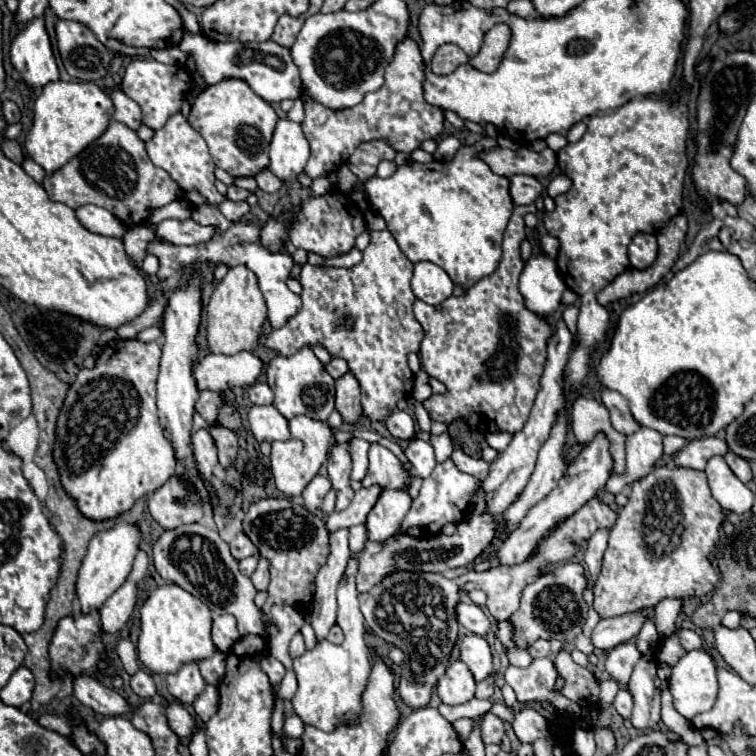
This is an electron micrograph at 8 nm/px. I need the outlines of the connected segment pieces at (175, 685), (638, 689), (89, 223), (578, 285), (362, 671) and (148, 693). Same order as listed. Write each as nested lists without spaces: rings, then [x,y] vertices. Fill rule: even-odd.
[[[187,663],[175,675],[167,675],[167,691],[181,703],[191,705],[205,689],[197,663]]]
[[[637,665],[629,691],[633,695],[635,707],[631,715],[631,723],[639,731],[649,731],[661,721],[661,681],[657,677],[657,665]]]
[[[83,205],[81,209],[77,209],[77,217],[93,233],[99,233],[99,235],[115,235],[115,237],[121,237],[123,235],[121,221],[117,217],[113,217],[103,207]]]
[[[641,97],[613,113],[589,117],[585,135],[557,153],[559,171],[573,179],[573,187],[555,199],[557,207],[545,213],[543,223],[549,235],[561,243],[559,275],[567,287],[581,295],[575,347],[565,365],[565,405],[569,395],[583,387],[591,353],[605,341],[609,329],[609,313],[595,299],[597,287],[609,285],[629,267],[627,245],[635,233],[657,233],[681,211],[687,133],[687,97],[675,107],[665,99]]]
[[[361,551],[353,553],[347,569],[343,573],[343,579],[337,587],[337,623],[345,633],[345,641],[341,645],[333,643],[317,643],[313,649],[313,655],[301,655],[293,661],[293,671],[299,681],[299,689],[291,699],[293,711],[301,717],[305,725],[313,725],[321,731],[333,731],[339,725],[349,725],[353,719],[363,711],[361,697],[369,683],[371,673],[371,659],[369,651],[363,639],[363,613],[359,611],[359,593],[355,589],[355,575],[359,567],[359,555]]]
[[[139,671],[139,673],[135,673],[135,675],[131,677],[131,689],[133,689],[139,697],[143,697],[143,699],[151,699],[151,697],[155,697],[155,693],[157,693],[157,687],[155,687],[153,677],[151,677],[149,673],[145,673],[145,671]]]

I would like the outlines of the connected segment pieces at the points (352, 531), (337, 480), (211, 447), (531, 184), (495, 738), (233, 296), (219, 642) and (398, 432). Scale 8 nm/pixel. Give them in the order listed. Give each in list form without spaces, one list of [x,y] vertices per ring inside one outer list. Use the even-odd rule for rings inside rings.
[[[355,525],[349,529],[349,541],[353,541],[354,549],[362,549],[367,539],[367,529],[365,525]]]
[[[337,443],[331,453],[329,453],[329,461],[327,461],[327,469],[329,469],[329,479],[331,485],[337,493],[337,501],[335,501],[335,511],[343,511],[353,497],[353,489],[349,485],[349,473],[351,473],[351,453],[347,453],[347,443]]]
[[[201,429],[193,433],[191,441],[193,441],[193,459],[197,463],[197,471],[203,477],[203,481],[209,481],[213,475],[213,467],[219,463],[213,437],[209,435],[207,429]]]
[[[515,175],[511,177],[511,197],[515,205],[529,205],[533,203],[543,191],[543,185],[529,175]]]
[[[487,713],[483,717],[483,723],[481,723],[481,739],[483,739],[483,743],[501,743],[503,735],[505,735],[503,721],[499,717],[495,717],[493,713]]]
[[[245,265],[231,267],[221,283],[215,285],[211,301],[207,305],[207,341],[211,353],[233,355],[239,351],[253,351],[259,341],[261,325],[267,319],[265,299],[259,291],[257,277]]]
[[[219,615],[213,619],[213,641],[215,645],[227,653],[231,649],[231,645],[239,639],[239,631],[237,631],[237,623],[235,617],[231,615]]]
[[[395,409],[389,419],[387,419],[387,427],[391,431],[393,437],[397,439],[411,439],[415,435],[415,421],[411,415],[407,415],[401,409]]]

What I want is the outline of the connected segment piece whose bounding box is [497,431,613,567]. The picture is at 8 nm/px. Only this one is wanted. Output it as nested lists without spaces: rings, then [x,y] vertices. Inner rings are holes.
[[[601,431],[597,433],[589,443],[583,445],[583,449],[577,453],[577,457],[567,465],[567,471],[565,475],[559,479],[557,487],[545,497],[541,499],[539,503],[535,503],[527,515],[521,519],[521,523],[515,527],[515,531],[511,531],[511,535],[507,535],[503,539],[503,545],[499,547],[499,553],[497,553],[497,559],[499,559],[499,565],[505,565],[505,567],[513,567],[513,565],[519,565],[523,561],[527,561],[531,549],[537,545],[537,541],[553,527],[557,525],[559,521],[567,519],[569,515],[573,515],[577,509],[581,509],[589,499],[595,497],[595,493],[599,489],[605,487],[607,479],[611,477],[613,473],[613,457],[611,457],[611,451],[609,451],[609,439],[607,435]]]

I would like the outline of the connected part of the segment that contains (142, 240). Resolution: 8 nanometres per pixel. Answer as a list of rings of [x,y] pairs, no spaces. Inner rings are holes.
[[[139,225],[139,227],[131,227],[127,229],[125,237],[123,237],[123,243],[125,243],[125,249],[127,249],[127,255],[135,261],[135,265],[139,269],[143,269],[143,259],[147,255],[147,243],[151,239],[151,229],[147,225]]]

